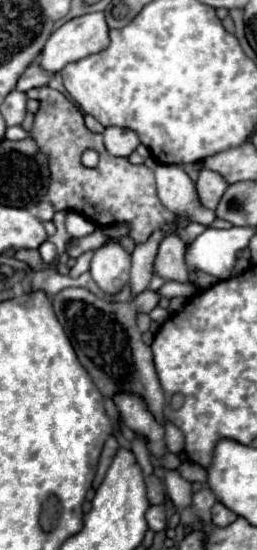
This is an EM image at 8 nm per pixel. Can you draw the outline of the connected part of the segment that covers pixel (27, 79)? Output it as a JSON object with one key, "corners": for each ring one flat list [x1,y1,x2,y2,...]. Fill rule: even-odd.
{"corners":[[32,63,32,65,20,75,20,79,18,79,18,83,16,83,16,91,26,93,26,91,30,91,30,89,34,89,34,87,46,85,48,81,50,81,50,75,48,75,48,73,42,73,42,69,38,69,38,65]]}

